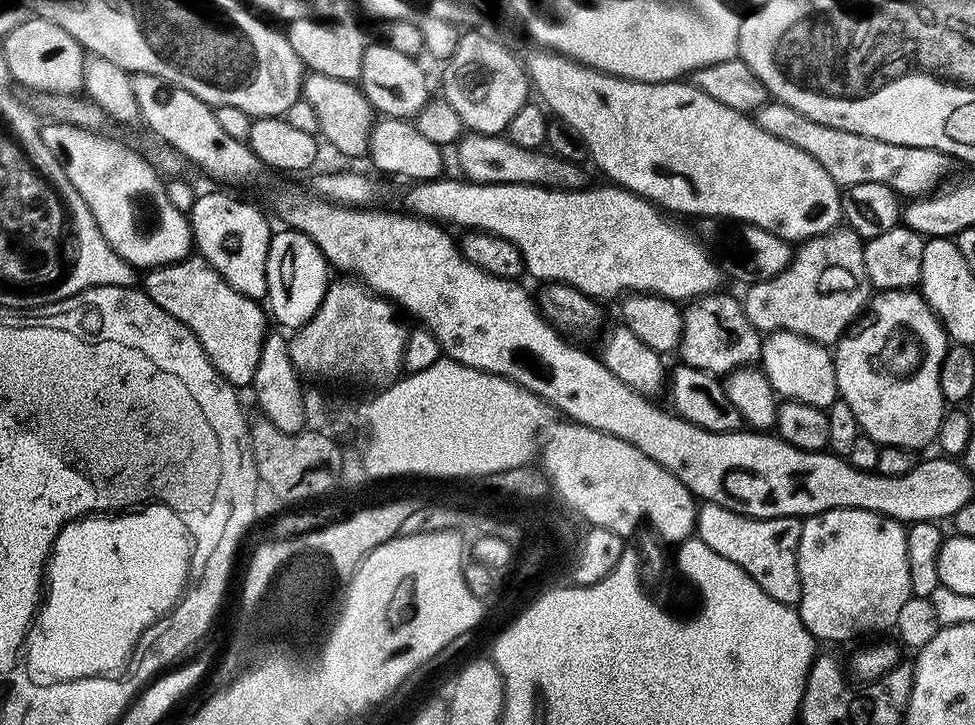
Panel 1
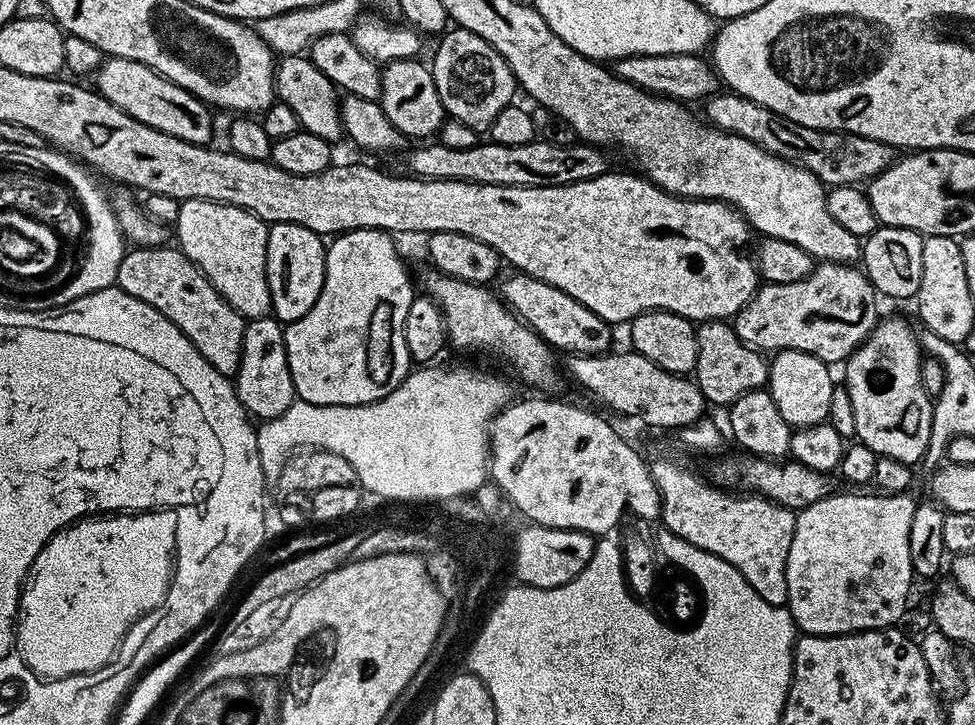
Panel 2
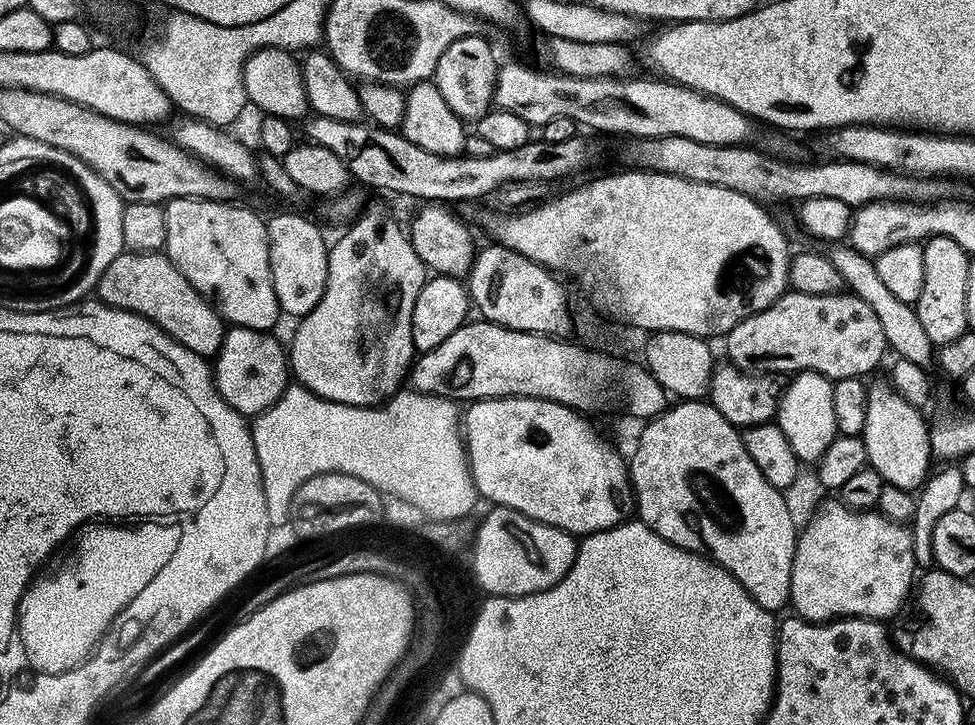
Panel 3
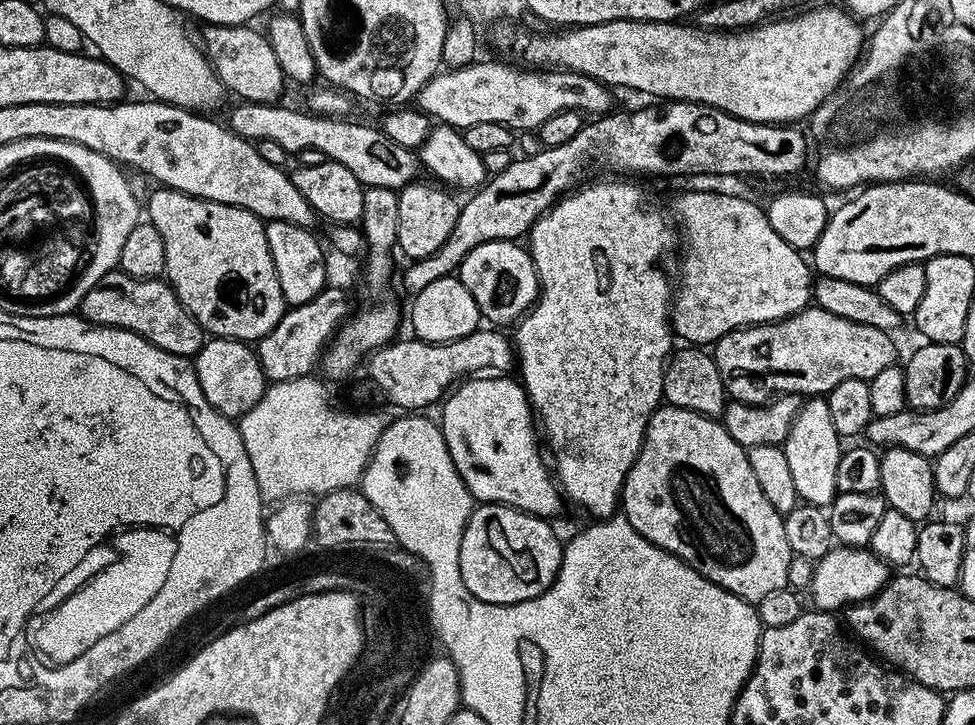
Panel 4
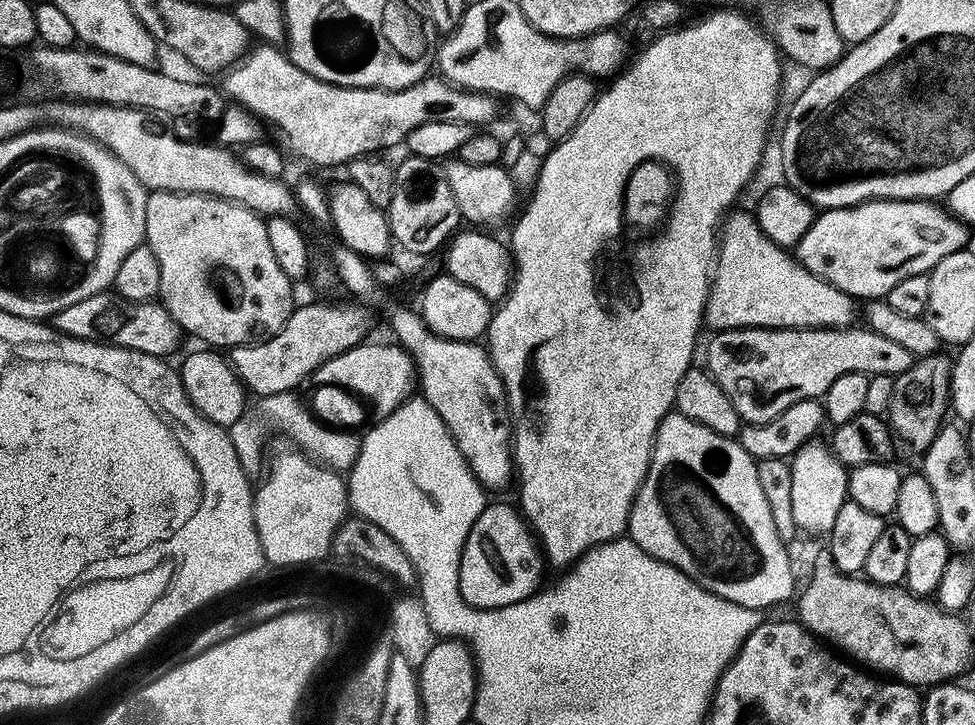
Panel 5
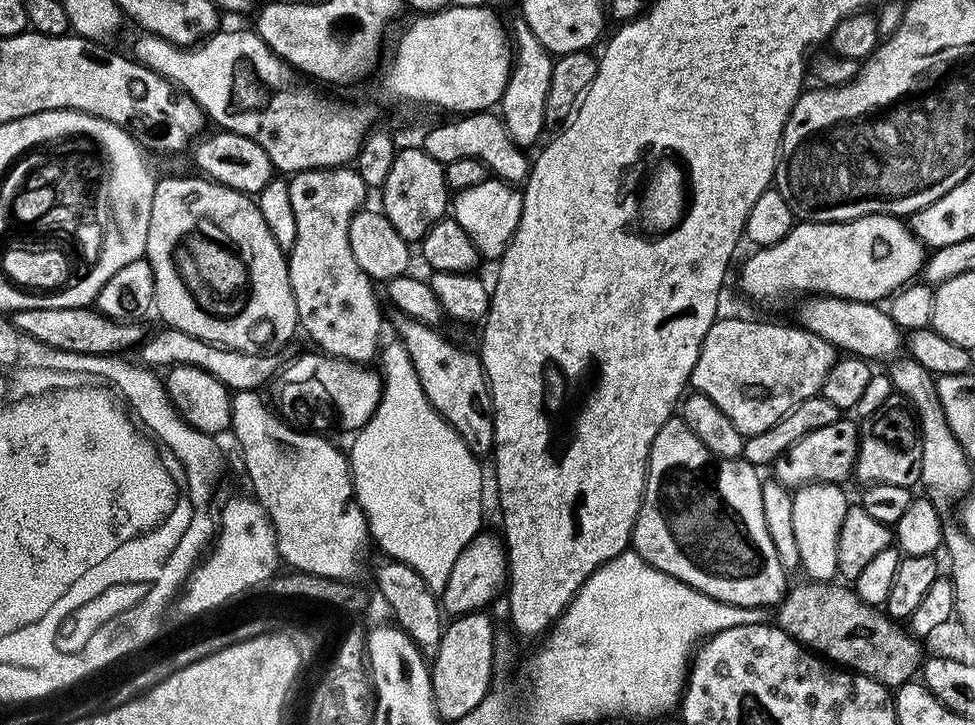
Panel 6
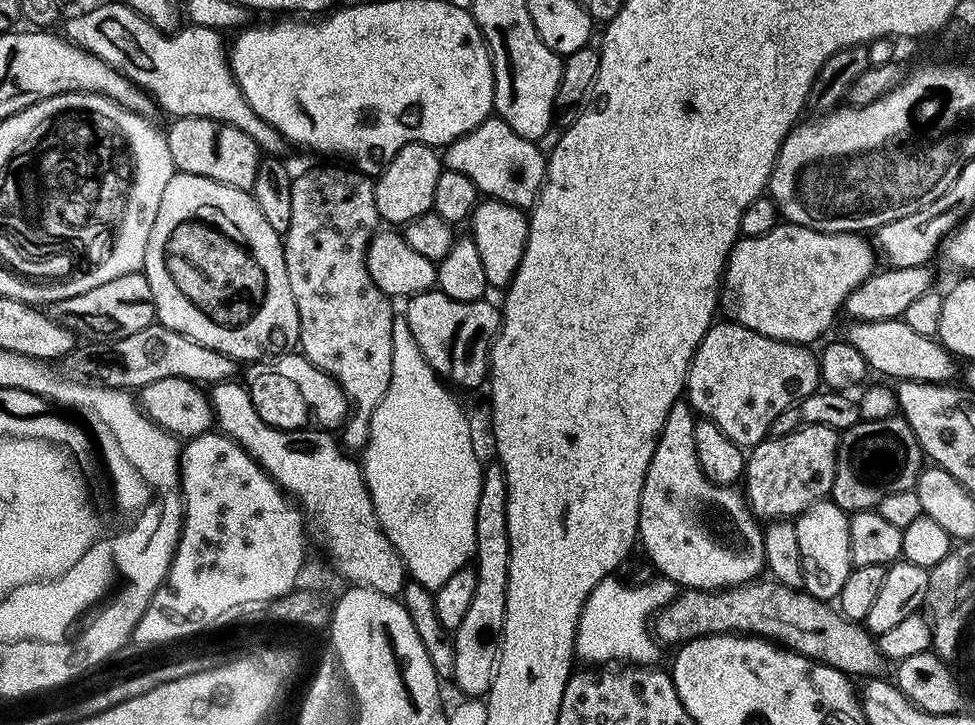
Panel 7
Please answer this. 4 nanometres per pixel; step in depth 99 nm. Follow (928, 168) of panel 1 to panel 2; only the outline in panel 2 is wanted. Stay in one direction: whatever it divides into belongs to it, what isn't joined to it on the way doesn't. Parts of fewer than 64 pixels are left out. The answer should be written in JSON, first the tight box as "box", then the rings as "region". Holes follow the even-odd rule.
{"box":[703,90,894,186],"region":[[[731,90],[708,97],[703,108],[703,115],[713,128],[746,138],[762,150],[810,170],[825,186],[860,186],[894,163],[894,149],[890,144],[849,132],[827,132],[790,122],[790,118],[782,118],[774,114],[774,110],[766,110],[766,106],[758,106],[750,102],[750,98],[738,96]]]}

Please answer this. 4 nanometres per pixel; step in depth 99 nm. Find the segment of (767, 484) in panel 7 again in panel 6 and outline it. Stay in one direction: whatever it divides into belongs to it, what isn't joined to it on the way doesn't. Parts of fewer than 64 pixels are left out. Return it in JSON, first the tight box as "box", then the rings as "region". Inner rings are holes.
{"box":[774,418,860,490],"region":[[[841,418],[838,422],[830,422],[830,426],[810,430],[806,438],[798,438],[798,442],[790,446],[790,450],[776,459],[774,479],[790,490],[802,488],[806,484],[843,485],[844,479],[853,475],[856,455],[860,449],[860,430],[857,421],[852,420]]]}

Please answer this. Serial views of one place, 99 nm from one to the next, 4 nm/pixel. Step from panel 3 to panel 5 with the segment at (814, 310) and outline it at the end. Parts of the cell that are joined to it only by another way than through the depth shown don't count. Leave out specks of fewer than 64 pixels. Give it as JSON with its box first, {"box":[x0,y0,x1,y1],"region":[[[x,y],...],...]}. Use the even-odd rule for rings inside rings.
{"box":[708,326,914,425],"region":[[[849,326],[846,328],[726,328],[715,333],[708,344],[708,375],[715,378],[718,386],[734,402],[741,421],[745,425],[769,424],[787,408],[799,400],[811,400],[823,397],[834,378],[842,374],[899,374],[912,365],[914,357],[902,346],[882,338],[882,334],[873,332],[867,326]]]}

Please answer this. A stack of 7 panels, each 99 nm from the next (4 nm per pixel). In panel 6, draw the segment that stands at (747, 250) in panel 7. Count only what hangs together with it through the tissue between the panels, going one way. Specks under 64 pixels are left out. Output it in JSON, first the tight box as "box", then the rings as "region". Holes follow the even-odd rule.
{"box":[740,214,926,304],"region":[[[870,214],[857,220],[847,220],[841,224],[809,224],[807,222],[793,223],[790,234],[786,234],[784,240],[771,244],[765,248],[756,248],[753,256],[740,268],[740,288],[752,300],[772,300],[775,296],[784,296],[787,292],[808,292],[804,294],[823,294],[825,296],[837,296],[843,300],[861,300],[867,304],[883,301],[891,297],[898,289],[909,283],[913,278],[921,275],[926,261],[926,248],[912,232],[911,227],[899,216],[887,216],[886,214]]]}

